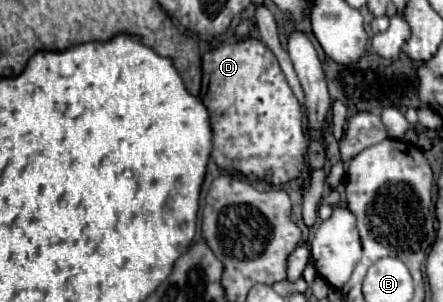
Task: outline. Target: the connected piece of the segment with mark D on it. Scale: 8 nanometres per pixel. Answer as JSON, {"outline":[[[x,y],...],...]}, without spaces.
{"outline":[[[250,38],[238,44],[220,44],[204,56],[204,78],[200,98],[210,112],[212,158],[224,170],[238,170],[250,178],[266,178],[270,184],[282,184],[300,176],[308,136],[302,124],[302,108],[290,90],[276,56],[258,40]]]}

